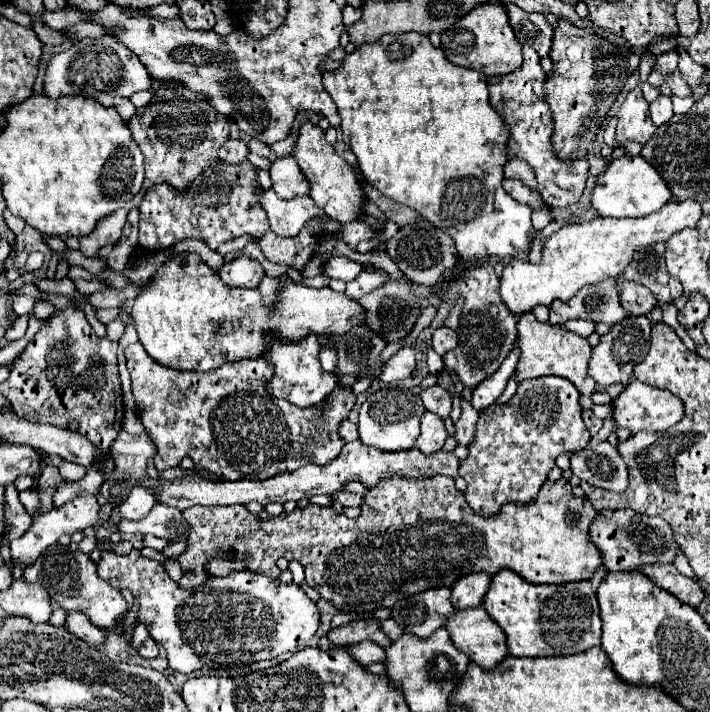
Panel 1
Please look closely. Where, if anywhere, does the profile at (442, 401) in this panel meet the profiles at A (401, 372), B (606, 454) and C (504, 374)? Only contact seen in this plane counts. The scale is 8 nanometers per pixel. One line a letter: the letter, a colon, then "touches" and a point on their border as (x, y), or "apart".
A: apart
B: apart
C: apart

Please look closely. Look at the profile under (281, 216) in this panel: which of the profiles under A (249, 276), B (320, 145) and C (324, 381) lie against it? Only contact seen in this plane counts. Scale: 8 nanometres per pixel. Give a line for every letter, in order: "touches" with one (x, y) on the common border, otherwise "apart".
A: apart
B: touches (318, 206)
C: apart

